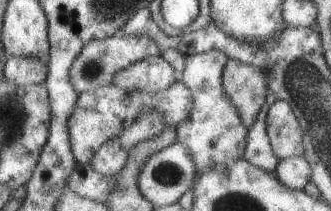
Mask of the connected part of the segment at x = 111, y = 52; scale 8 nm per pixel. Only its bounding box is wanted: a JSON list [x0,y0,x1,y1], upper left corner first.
[69,35,162,93]

